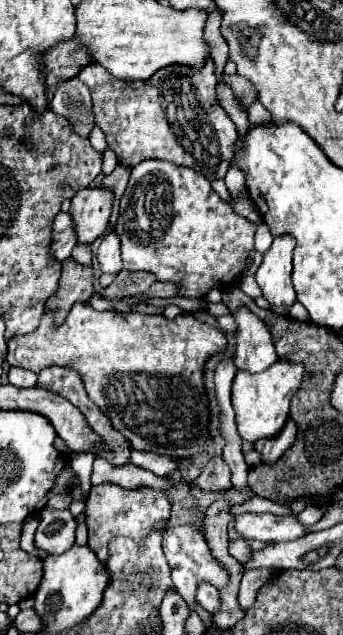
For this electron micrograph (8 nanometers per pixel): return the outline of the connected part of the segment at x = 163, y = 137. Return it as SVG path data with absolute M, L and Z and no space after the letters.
M206 58L200 68L172 64L172 66L160 68L148 80L122 82L122 80L112 80L112 76L108 76L108 72L104 72L104 68L100 68L98 64L88 64L78 72L78 80L90 88L92 112L94 112L96 124L104 130L106 142L116 152L122 166L132 168L140 160L158 158L158 160L168 160L176 166L188 166L198 174L206 176L208 180L216 180L216 178L224 178L226 170L230 168L238 132L234 122L228 118L228 114L216 100L218 82L216 82L214 68L216 66L212 58Z

